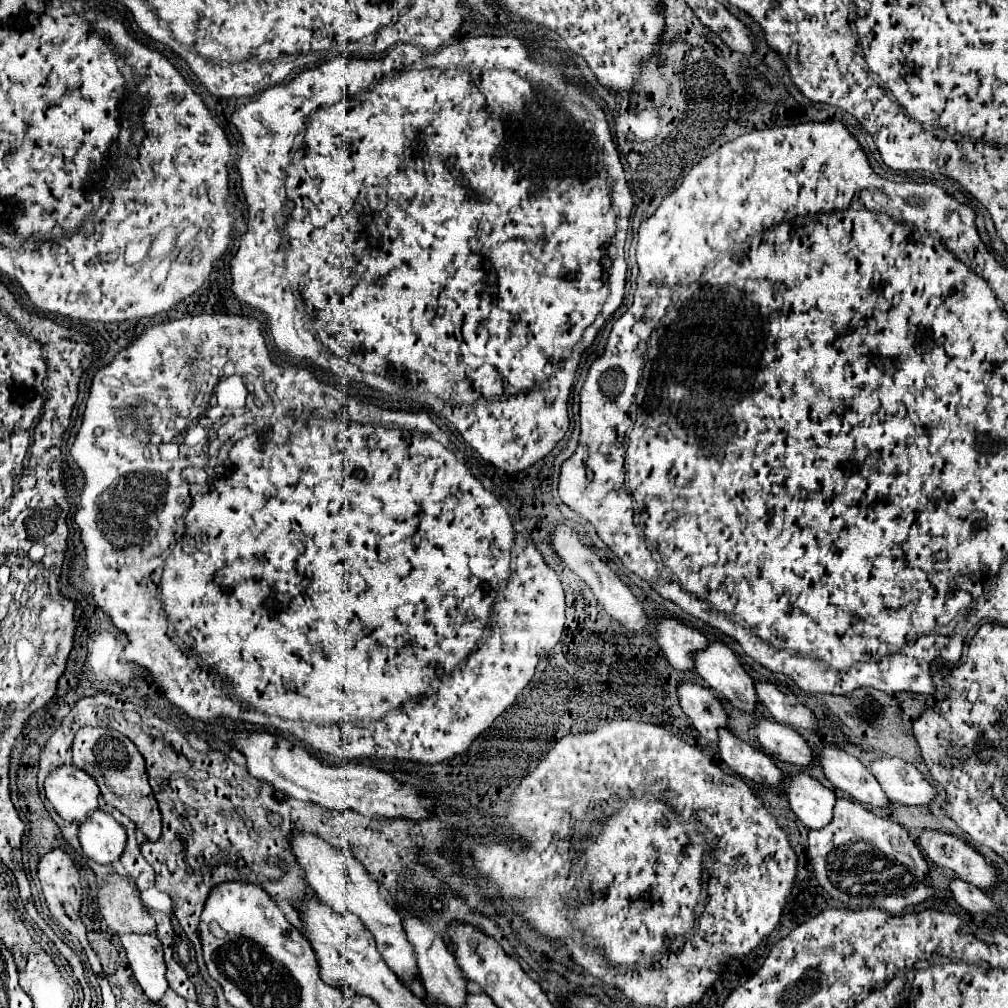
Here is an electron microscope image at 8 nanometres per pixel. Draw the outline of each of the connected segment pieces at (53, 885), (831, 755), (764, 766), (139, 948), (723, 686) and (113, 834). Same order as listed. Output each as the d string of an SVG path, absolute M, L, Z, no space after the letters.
M61 849L49 851L49 853L39 861L37 877L39 877L39 881L41 881L41 889L43 889L43 895L45 895L45 901L47 901L47 907L49 907L49 911L51 911L51 915L53 915L71 935L75 935L75 937L81 941L81 945L83 945L83 949L85 949L85 953L87 953L87 959L89 959L89 963L93 965L93 971L95 971L95 973L101 973L101 963L99 963L95 951L91 949L91 945L89 945L89 941L87 941L87 929L85 929L85 925L83 925L83 921L81 921L81 915L79 915L81 899L83 899L83 887L81 887L81 879L79 879L79 871L77 871L75 863L73 863L71 857L69 857L65 851L61 851Z
M825 745L823 755L817 755L817 761L835 789L849 793L861 803L869 803L875 807L889 805L889 799L883 795L877 779L857 757L833 745Z
M725 727L719 729L717 733L719 733L719 739L717 739L719 755L737 775L765 785L777 785L779 779L783 779L779 767L769 759L769 755L741 741Z
M121 935L121 943L127 951L127 959L135 979L139 981L145 995L159 1003L167 991L163 949L157 935Z
M709 641L705 649L693 651L695 671L717 695L729 699L735 707L753 713L757 695L749 673L723 641Z
M95 811L85 823L79 825L79 841L89 859L95 863L113 865L119 863L125 851L127 833L111 813Z

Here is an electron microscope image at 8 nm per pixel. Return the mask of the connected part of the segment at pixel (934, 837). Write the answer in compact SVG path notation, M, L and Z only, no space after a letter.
M925 829L919 833L917 839L921 851L941 867L953 869L961 879L969 881L979 889L987 889L995 883L997 873L985 859L961 839L941 833L937 829Z

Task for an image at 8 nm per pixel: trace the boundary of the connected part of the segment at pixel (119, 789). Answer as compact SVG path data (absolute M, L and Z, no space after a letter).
M83 727L73 739L71 755L73 765L87 771L97 781L105 803L113 805L123 815L127 815L137 825L137 829L141 829L147 835L149 841L157 841L161 837L161 811L145 773L145 759L139 753L139 749L131 743L131 739L127 739L115 729Z

